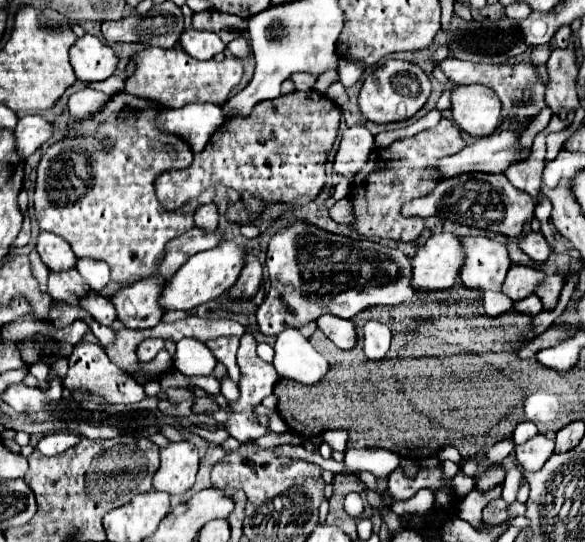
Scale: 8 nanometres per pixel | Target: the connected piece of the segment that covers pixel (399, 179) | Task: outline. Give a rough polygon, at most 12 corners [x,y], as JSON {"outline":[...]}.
{"outline":[[453,121],[379,149],[349,191],[365,237],[415,241],[407,201],[431,193],[427,171],[465,147]]}

